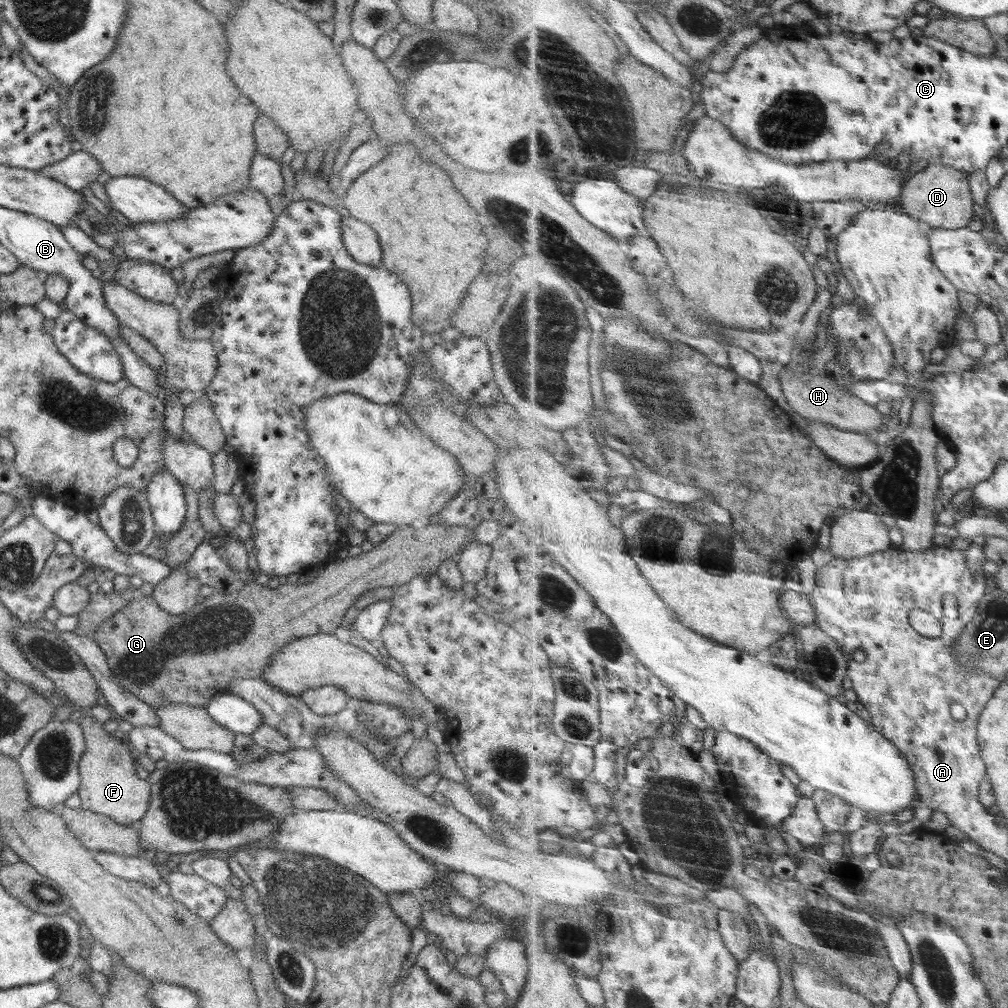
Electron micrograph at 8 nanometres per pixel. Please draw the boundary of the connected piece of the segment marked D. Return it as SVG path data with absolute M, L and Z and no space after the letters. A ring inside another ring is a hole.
M930 164L905 184L901 198L904 212L920 220L926 227L961 229L970 226L976 210L970 174L947 165Z

